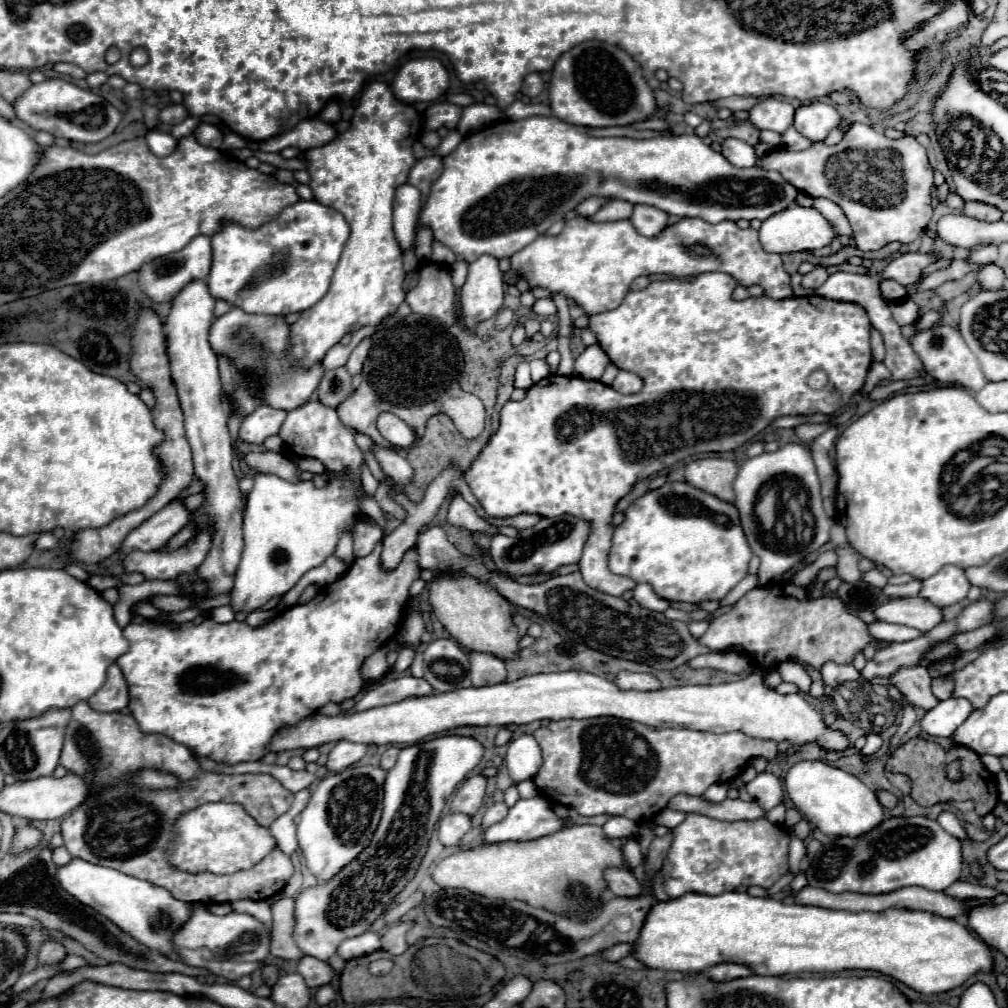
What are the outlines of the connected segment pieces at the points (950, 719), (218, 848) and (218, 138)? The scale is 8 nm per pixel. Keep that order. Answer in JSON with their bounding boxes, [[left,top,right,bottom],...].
[[921,699,973,737],[165,803,277,875],[195,123,223,149]]

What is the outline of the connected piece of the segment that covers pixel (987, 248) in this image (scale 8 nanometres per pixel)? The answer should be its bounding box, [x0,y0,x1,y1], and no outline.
[965,245,997,265]

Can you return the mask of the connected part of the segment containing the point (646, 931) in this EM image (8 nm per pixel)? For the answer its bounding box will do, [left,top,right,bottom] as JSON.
[633,891,995,995]

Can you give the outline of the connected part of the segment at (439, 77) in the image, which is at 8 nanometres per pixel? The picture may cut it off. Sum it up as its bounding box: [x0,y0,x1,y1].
[393,57,449,103]

